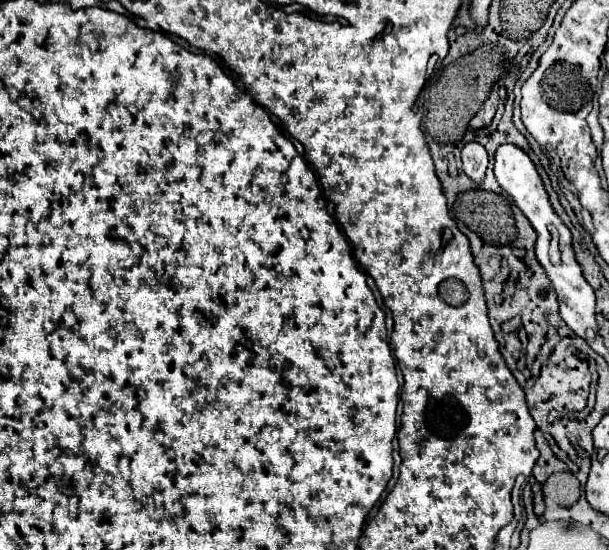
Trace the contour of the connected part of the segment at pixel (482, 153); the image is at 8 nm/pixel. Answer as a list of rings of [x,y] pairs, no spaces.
[[[467,143],[461,149],[461,159],[463,159],[463,171],[467,173],[467,177],[471,177],[473,181],[481,183],[485,177],[485,169],[487,169],[487,151],[483,145],[479,143]]]

